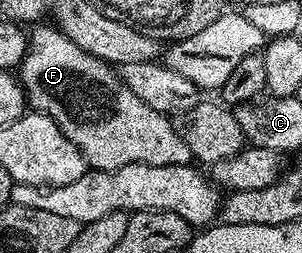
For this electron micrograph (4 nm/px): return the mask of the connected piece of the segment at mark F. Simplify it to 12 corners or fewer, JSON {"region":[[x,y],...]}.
{"region":[[51,24],[17,79],[91,170],[185,166],[168,115]]}

